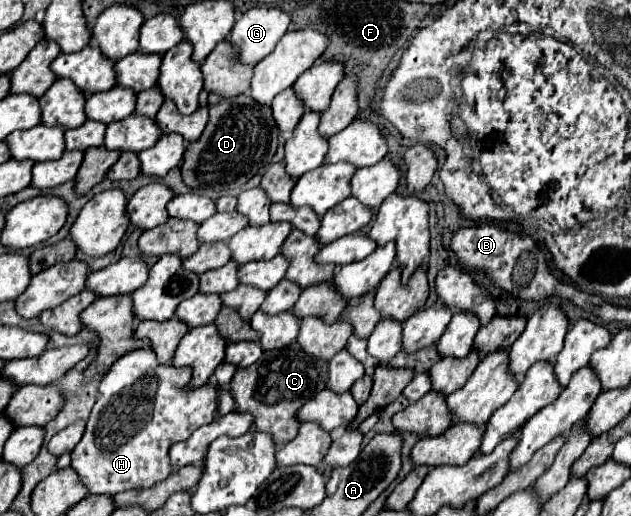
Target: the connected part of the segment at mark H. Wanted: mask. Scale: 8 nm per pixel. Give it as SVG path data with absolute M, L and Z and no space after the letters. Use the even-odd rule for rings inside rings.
M135 349L117 359L109 371L103 375L99 385L99 397L93 405L91 417L87 419L87 429L83 439L73 449L71 467L77 471L81 483L89 493L117 495L129 489L147 489L169 477L173 471L169 449L177 441L185 441L195 429L207 425L217 415L219 405L219 385L205 383L201 387L189 389L191 367L161 365L153 349Z

